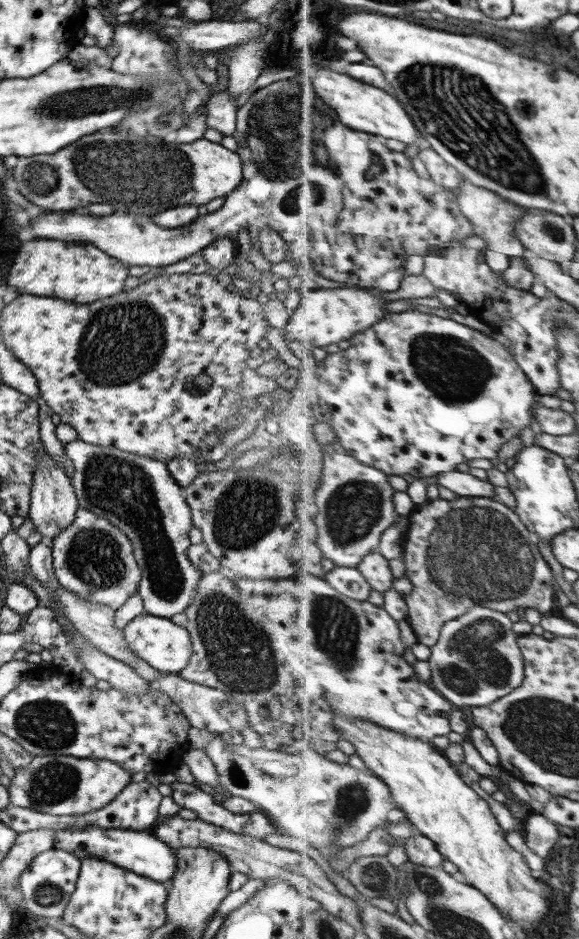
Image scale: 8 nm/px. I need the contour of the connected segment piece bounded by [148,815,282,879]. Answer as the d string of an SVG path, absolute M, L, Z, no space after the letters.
M163 815L159 816L148 829L148 832L173 850L187 845L203 845L205 848L215 848L228 861L228 864L232 864L237 872L246 874L248 878L267 879L280 874L282 854L276 847L265 843L263 839L245 834L235 834L197 818L194 820L181 819L177 815L169 817L165 821L163 821Z

